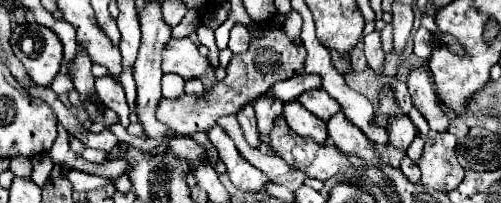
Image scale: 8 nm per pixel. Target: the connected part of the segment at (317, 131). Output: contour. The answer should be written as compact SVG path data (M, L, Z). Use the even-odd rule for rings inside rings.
M297 100L285 104L283 116L285 116L285 122L289 124L289 128L295 134L311 138L317 144L323 144L327 140L327 124L323 120L317 120L317 116L313 116Z

